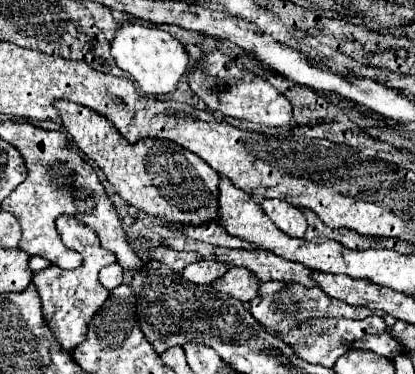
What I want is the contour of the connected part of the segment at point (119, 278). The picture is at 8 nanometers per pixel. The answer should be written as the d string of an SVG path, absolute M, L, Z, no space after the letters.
M111 264L111 266L101 268L101 272L99 272L99 282L101 282L107 290L117 288L117 286L123 282L123 268L121 268L119 264Z

